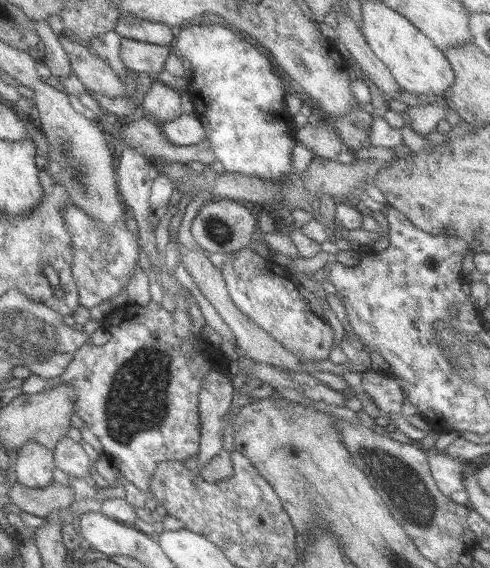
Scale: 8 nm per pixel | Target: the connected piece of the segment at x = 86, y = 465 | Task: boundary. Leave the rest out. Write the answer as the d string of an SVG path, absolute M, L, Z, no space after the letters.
M67 435L61 437L52 450L54 469L82 479L89 471L91 462L79 443L75 443Z

